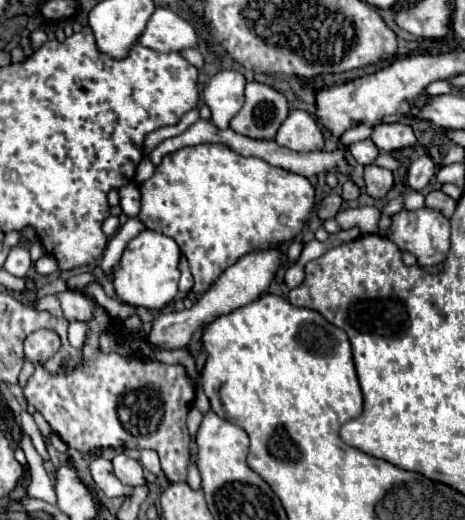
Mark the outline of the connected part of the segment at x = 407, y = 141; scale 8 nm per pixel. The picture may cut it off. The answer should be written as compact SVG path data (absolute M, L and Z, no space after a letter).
M401 123L377 125L371 139L381 151L397 151L403 147L413 147L417 143L413 129L409 125L401 125Z

